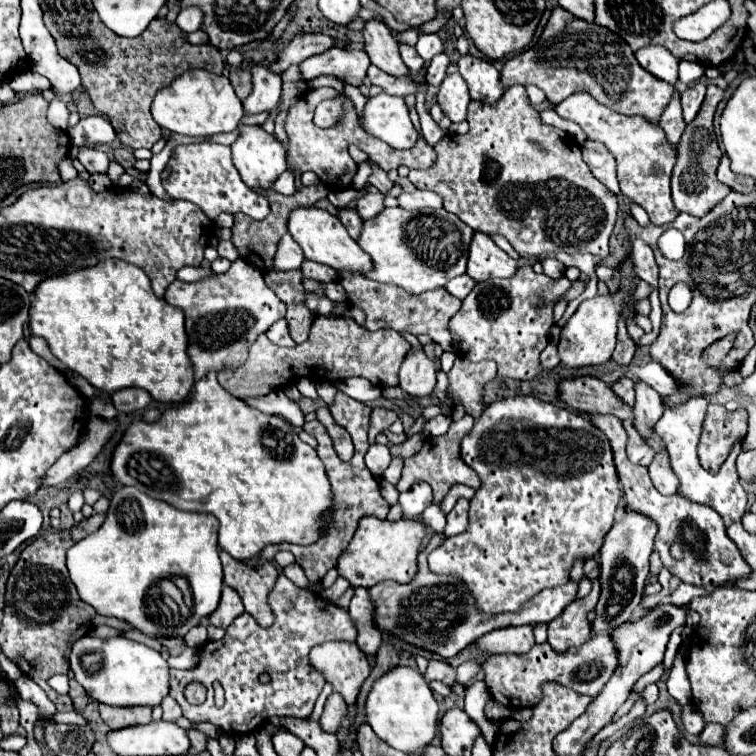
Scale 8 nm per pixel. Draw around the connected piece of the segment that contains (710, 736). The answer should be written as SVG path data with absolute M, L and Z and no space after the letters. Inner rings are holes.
M707 724L701 732L701 740L711 746L723 746L725 742L725 726L721 724Z

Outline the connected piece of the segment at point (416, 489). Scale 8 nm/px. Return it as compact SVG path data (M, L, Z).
M415 482L411 490L399 494L399 504L407 518L419 518L421 512L433 502L431 486L427 482Z

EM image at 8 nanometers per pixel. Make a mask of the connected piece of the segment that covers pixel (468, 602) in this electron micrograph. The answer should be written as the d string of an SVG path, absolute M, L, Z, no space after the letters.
M435 534L427 548L419 554L419 572L417 578L409 584L397 584L397 582L381 582L373 588L369 588L371 604L375 604L373 622L381 634L391 634L407 644L413 644L417 648L425 648L427 652L439 654L441 658L449 660L455 654L459 654L463 648L477 642L483 634L493 632L497 628L507 626L521 626L521 624L549 624L555 620L567 604L575 600L577 584L567 582L563 586L545 588L541 594L535 594L535 598L527 600L519 612L515 614L485 614L477 608L471 590L465 586L465 582L457 576L437 576L427 566L427 556L431 550L441 546L445 542L443 534Z

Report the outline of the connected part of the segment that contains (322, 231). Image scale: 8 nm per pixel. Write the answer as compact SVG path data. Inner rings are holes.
M311 206L311 208L297 208L297 210L293 210L293 214L289 216L289 234L301 246L301 250L303 250L307 260L331 266L337 272L365 274L365 272L373 270L371 258L361 250L361 246L353 238L349 238L347 230L341 226L339 218L331 216L329 212L325 212L321 208Z

